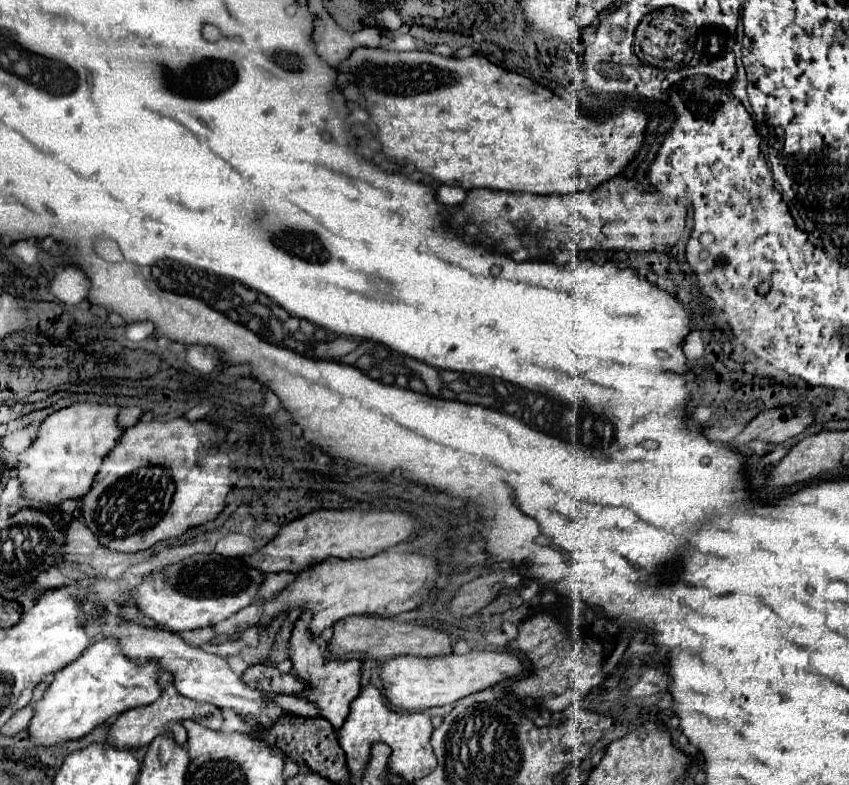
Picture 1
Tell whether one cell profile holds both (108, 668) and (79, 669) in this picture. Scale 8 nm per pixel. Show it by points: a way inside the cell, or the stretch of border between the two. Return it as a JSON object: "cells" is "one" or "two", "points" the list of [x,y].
{"cells":"one","points":[[81,664]]}

